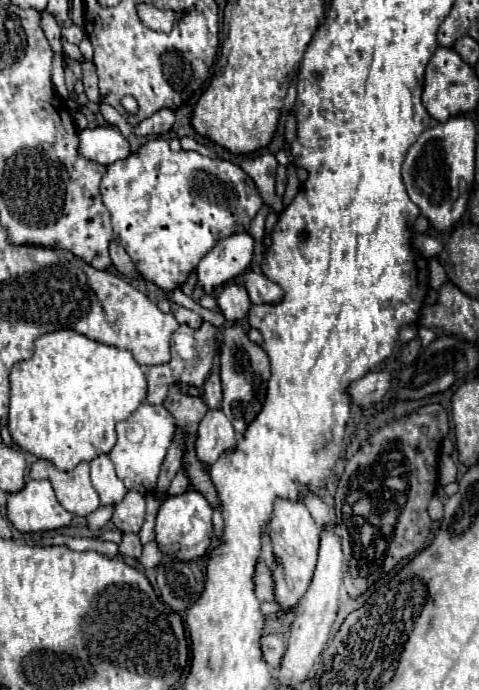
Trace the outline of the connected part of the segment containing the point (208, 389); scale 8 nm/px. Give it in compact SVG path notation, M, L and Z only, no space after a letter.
M210 373L210 377L204 383L204 401L210 409L220 409L222 403L222 387L220 387L220 375Z

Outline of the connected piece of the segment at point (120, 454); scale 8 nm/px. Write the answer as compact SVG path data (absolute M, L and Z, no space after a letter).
M142 403L128 419L116 425L118 441L110 451L110 459L116 467L116 475L122 479L128 491L138 491L142 495L152 493L160 473L160 465L172 443L174 431L176 431L174 417L170 417L168 409L162 405L146 405L146 403Z

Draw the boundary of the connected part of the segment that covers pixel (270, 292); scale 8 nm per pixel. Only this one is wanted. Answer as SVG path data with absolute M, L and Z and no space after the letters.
M254 271L244 273L244 287L252 303L278 303L284 295L276 283L272 283L266 275Z

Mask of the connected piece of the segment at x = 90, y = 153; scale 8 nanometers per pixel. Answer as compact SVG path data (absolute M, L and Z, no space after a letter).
M116 127L82 129L78 133L78 139L80 139L78 153L84 159L100 165L110 165L130 155L130 145Z

